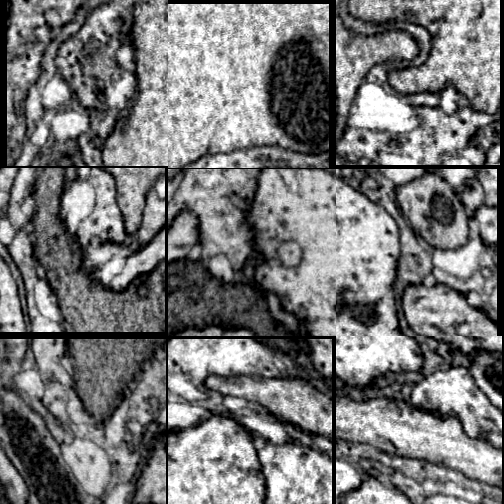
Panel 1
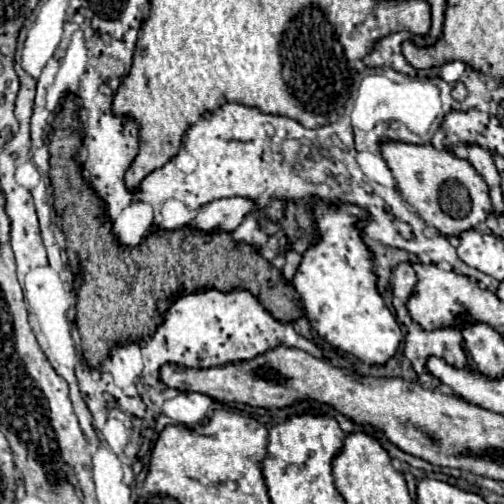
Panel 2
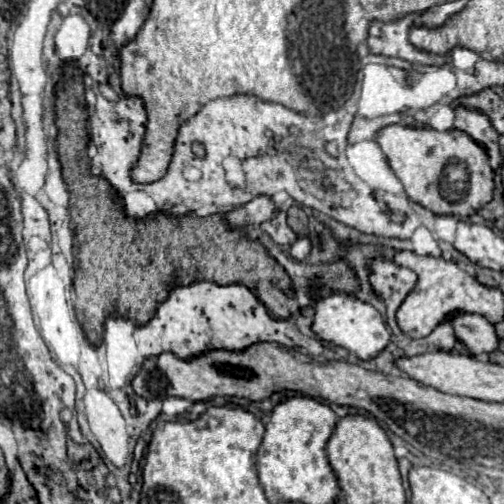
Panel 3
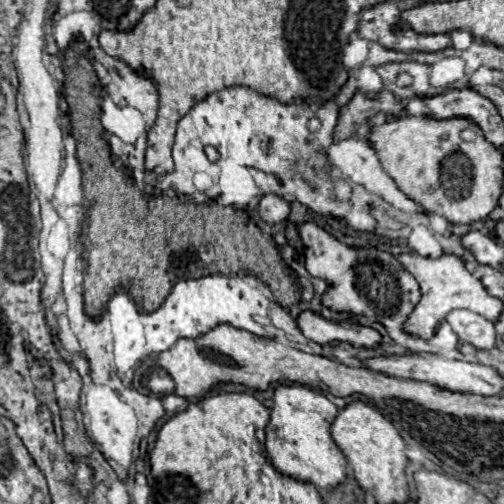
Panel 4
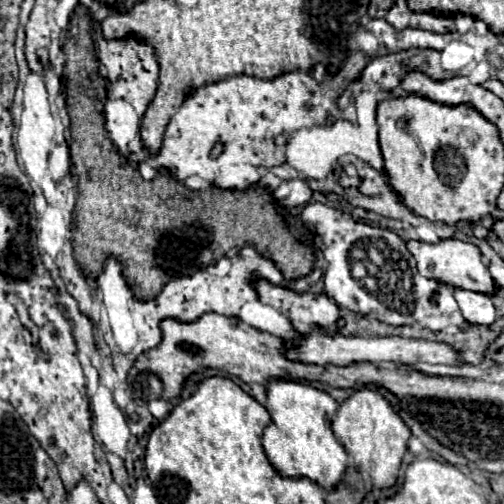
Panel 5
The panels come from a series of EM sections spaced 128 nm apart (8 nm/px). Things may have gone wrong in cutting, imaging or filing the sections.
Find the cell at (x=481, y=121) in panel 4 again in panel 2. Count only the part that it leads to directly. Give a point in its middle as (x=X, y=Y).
(x=483, y=162)

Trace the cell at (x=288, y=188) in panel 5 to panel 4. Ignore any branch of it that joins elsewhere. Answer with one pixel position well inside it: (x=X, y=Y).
(x=274, y=208)

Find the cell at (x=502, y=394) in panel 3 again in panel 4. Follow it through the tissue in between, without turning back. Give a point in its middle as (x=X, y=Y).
(x=457, y=376)

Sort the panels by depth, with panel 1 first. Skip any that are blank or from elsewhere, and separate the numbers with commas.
1, 2, 3, 4, 5

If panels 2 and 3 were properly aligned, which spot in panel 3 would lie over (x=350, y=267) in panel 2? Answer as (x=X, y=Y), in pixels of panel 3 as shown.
(x=347, y=277)

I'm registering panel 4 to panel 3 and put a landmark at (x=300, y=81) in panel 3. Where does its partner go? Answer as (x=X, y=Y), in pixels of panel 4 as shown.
(x=294, y=86)

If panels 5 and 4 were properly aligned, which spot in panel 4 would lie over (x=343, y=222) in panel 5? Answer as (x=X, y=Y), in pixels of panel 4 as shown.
(x=333, y=235)

